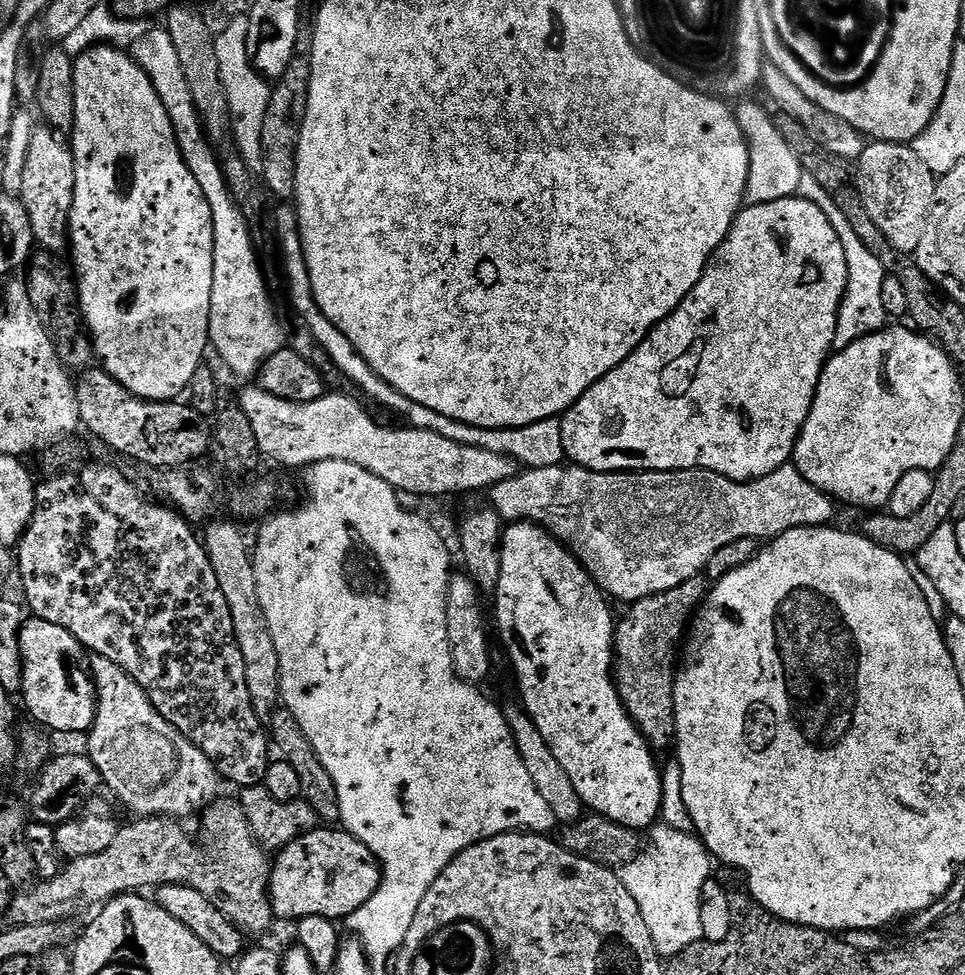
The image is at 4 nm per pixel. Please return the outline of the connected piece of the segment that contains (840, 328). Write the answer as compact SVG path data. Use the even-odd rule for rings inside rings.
M804 182L799 189L799 195L803 199L814 202L826 218L830 218L830 226L834 226L834 234L838 234L838 242L842 242L842 250L846 250L846 270L848 271L848 281L844 296L840 300L840 312L836 316L836 334L832 343L833 351L840 351L852 345L854 341L869 336L872 332L881 331L889 319L886 314L886 306L882 306L882 282L885 278L884 267L866 246L862 246L862 241L858 239L858 234L854 234L846 214L834 206L834 198L822 190L822 186L811 182Z

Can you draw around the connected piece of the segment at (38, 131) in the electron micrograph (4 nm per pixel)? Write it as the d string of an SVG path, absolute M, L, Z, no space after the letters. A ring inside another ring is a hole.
M49 126L33 129L30 148L24 164L19 197L30 218L33 241L43 250L53 254L63 253L69 245L69 212L73 206L76 163L71 149L59 133Z

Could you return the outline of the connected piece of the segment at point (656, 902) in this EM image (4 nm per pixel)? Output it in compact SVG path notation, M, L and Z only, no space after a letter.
M658 822L648 835L650 844L616 873L622 886L637 902L650 936L654 938L656 952L662 958L671 958L703 939L702 894L704 884L711 879L713 861L711 853L693 833Z

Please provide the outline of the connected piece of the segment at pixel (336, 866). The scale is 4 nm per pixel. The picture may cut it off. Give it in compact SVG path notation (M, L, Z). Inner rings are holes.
M317 826L312 831L302 834L296 840L281 848L272 865L272 877L268 879L268 899L272 901L273 917L297 922L311 916L321 916L333 922L343 921L358 906L362 906L378 890L380 885L380 863L374 854L358 838L350 833L337 830L332 826Z

